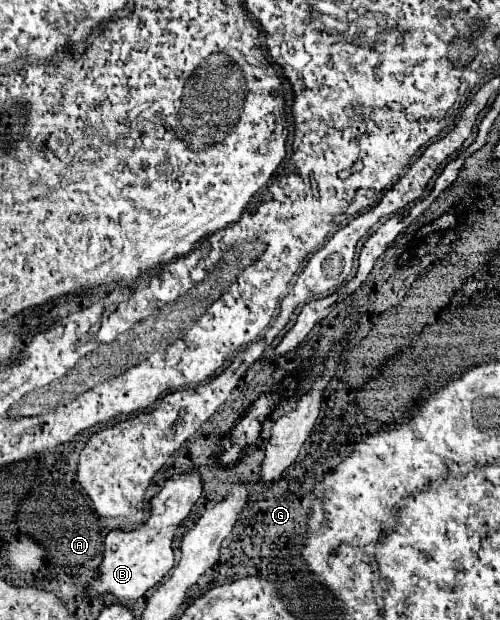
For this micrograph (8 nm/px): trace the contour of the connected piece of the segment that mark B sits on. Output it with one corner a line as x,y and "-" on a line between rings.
195,471
169,477
163,489
151,501
147,523
143,523
135,531
111,531
113,547
107,547
107,539
105,539
101,575
89,585
87,589
89,595
97,597
101,593
111,593
119,601
137,601
151,587
155,587
173,567
171,541
173,541
175,529
187,519
193,505
201,497
201,491
203,491
201,477

